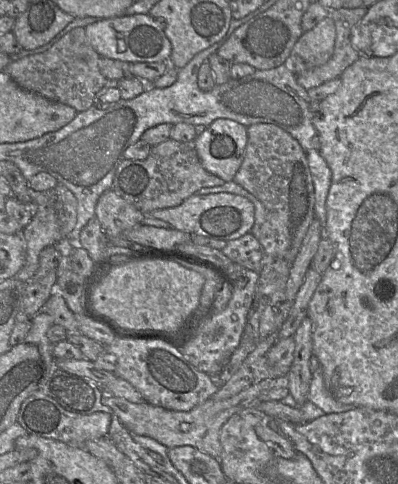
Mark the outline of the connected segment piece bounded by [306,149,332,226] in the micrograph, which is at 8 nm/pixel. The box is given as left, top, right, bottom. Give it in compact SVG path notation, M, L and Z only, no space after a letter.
M319 150L306 152L315 193L315 214L321 226L326 223L326 199L331 184L331 170Z

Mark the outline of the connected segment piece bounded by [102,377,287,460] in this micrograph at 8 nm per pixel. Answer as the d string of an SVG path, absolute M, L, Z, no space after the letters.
M287 377L256 381L238 394L225 399L217 397L217 390L205 402L187 412L169 410L150 403L132 403L124 398L109 395L105 391L102 402L113 411L113 415L117 416L130 433L148 436L169 449L192 446L219 460L222 454L219 435L225 422L243 409L255 407L260 403L259 396L263 391L282 386L287 386Z

